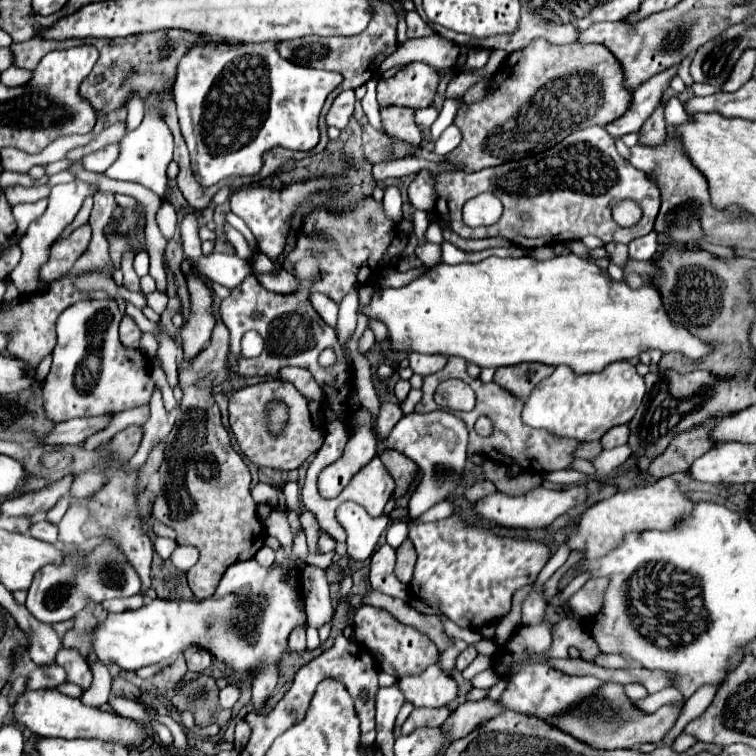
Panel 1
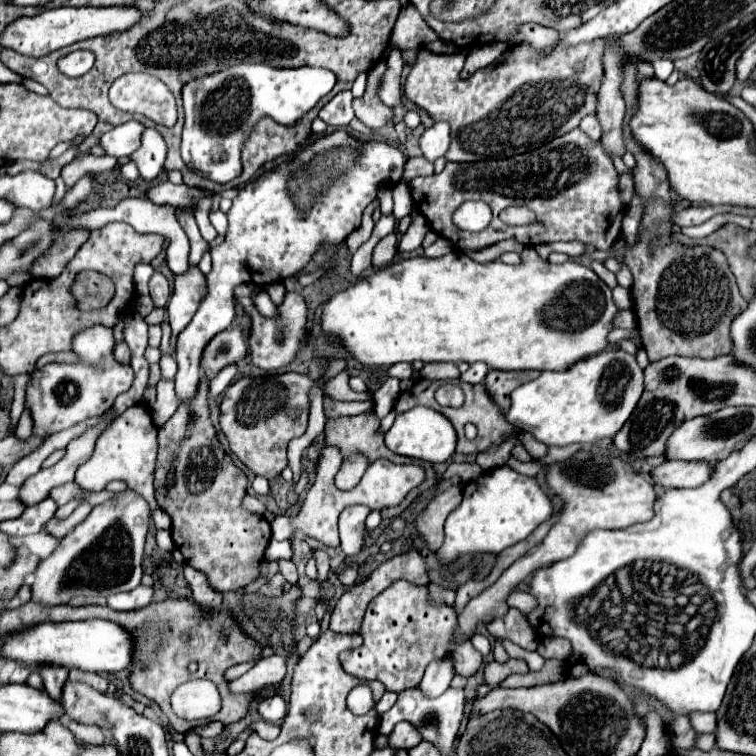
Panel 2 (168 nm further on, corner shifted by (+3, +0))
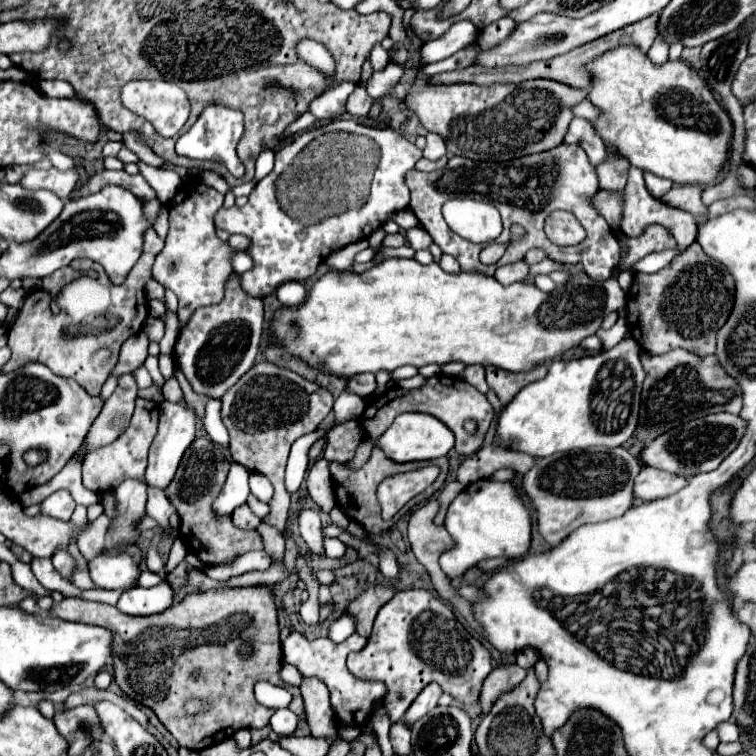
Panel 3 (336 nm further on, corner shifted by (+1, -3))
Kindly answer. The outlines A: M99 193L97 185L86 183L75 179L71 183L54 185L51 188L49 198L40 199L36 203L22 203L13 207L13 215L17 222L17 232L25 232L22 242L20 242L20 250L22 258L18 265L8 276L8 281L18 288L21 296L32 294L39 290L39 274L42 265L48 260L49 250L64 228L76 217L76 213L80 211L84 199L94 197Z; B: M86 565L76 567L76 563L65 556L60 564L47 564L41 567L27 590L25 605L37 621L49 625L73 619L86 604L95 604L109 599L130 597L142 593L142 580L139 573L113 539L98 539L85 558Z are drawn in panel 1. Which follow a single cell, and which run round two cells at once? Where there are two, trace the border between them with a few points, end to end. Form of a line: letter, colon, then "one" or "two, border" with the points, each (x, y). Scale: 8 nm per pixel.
A: two, border (49, 198), (43, 212), (27, 227), (26, 232)
B: one

